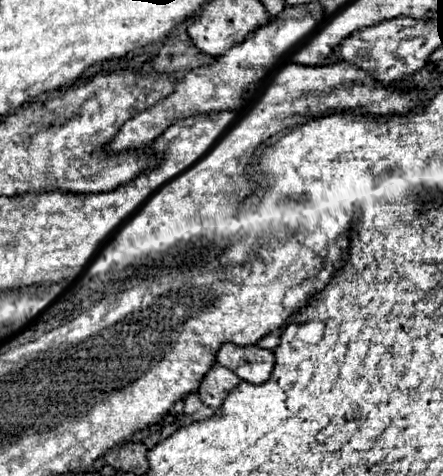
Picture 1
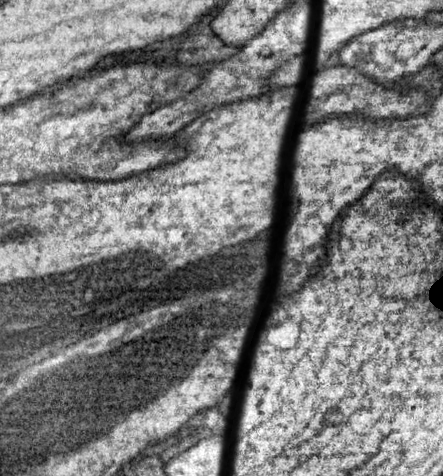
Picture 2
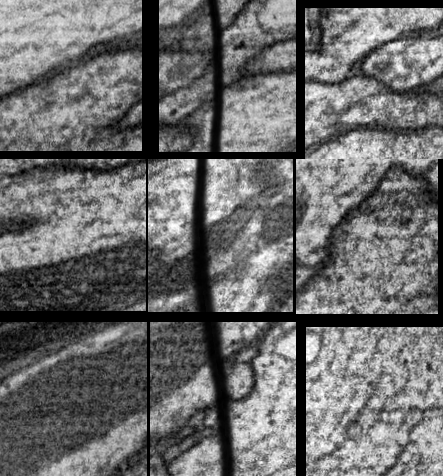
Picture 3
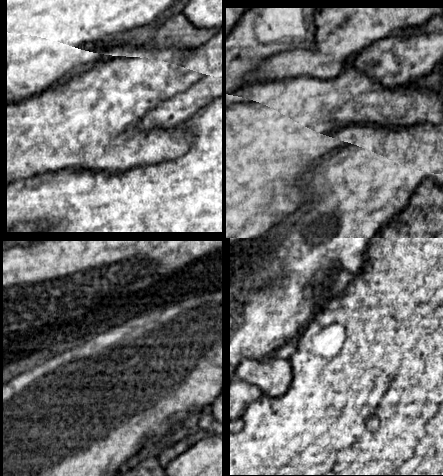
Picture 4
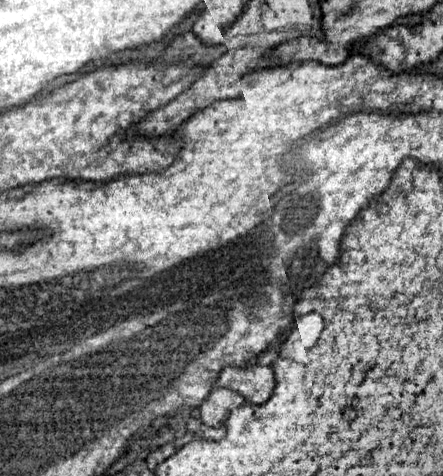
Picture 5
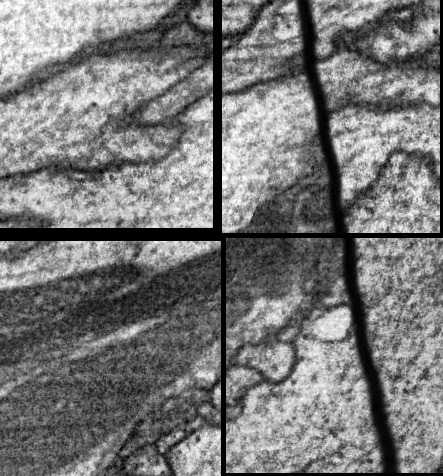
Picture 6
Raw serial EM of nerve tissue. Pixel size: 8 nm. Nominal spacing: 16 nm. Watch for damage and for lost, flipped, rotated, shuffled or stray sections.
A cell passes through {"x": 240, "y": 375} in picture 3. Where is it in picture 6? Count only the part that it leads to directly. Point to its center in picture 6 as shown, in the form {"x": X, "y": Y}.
{"x": 275, "y": 359}

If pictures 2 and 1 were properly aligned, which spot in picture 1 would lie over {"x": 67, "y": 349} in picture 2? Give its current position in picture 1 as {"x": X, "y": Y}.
{"x": 49, "y": 334}

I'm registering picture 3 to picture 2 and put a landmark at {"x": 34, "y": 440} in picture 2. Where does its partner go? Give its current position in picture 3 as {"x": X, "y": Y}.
{"x": 27, "y": 441}

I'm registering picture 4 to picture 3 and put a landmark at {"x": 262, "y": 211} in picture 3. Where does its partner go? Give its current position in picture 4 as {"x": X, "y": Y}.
{"x": 299, "y": 226}

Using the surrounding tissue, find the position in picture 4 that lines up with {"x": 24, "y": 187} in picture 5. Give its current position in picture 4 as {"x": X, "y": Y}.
{"x": 41, "y": 176}

